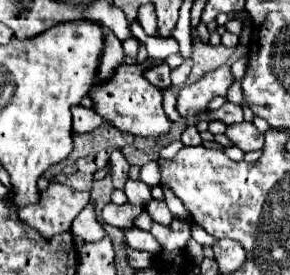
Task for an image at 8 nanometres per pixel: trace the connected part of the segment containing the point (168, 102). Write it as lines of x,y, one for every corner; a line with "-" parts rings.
165,89
163,91
163,107
165,107
165,113
169,115
169,119
173,119
173,121
181,121
181,115
177,115
177,111
175,111
175,97
173,97
173,93
171,93
171,89

